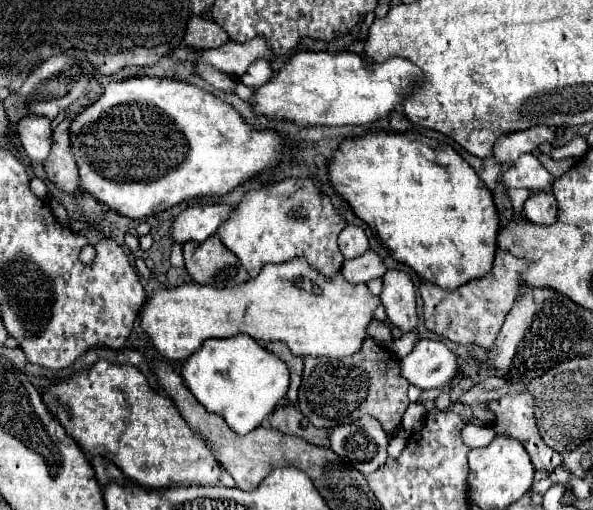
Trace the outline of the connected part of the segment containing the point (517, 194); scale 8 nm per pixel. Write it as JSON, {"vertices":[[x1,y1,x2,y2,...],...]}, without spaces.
{"vertices":[[509,189,508,194,512,201,514,215,524,218,523,205,529,198,530,191,528,189]]}

